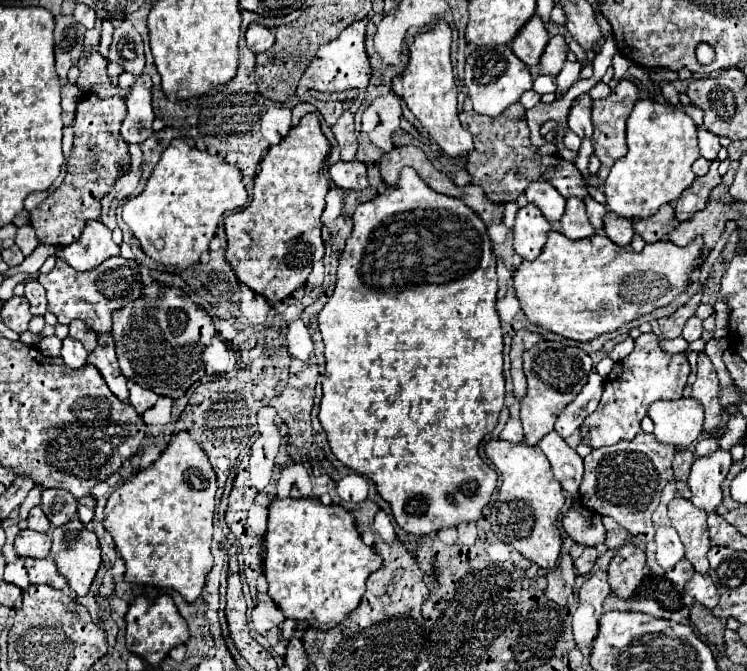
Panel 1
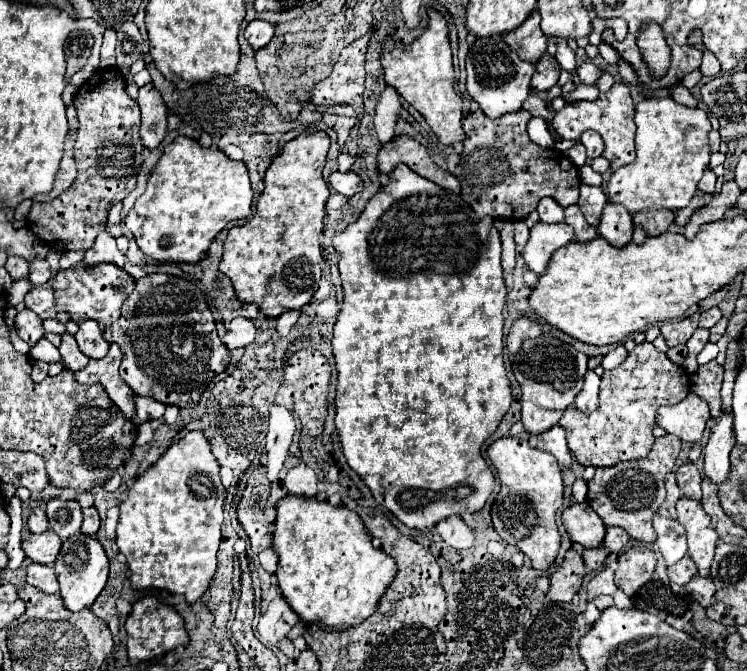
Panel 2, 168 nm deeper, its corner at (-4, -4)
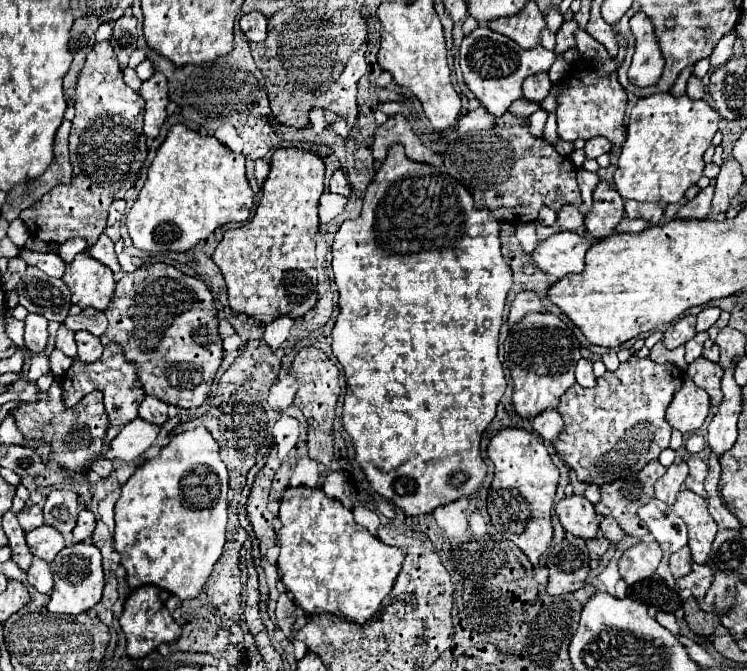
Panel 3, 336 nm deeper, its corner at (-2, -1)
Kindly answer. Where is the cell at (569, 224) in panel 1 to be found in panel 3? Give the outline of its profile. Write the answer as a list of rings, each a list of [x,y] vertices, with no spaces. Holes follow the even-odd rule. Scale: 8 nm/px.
[[[564,205],[558,213],[556,225],[558,225],[558,229],[572,229],[578,235],[586,235],[584,215],[580,213],[580,209],[576,205]]]

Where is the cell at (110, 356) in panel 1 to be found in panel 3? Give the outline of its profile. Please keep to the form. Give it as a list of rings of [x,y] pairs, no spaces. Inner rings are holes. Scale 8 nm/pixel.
[[[108,345],[104,347],[104,353],[98,361],[94,363],[84,363],[80,359],[76,359],[72,363],[72,367],[64,373],[64,403],[66,407],[72,407],[76,405],[86,393],[98,389],[104,393],[104,405],[106,405],[106,411],[108,411],[108,433],[106,433],[106,443],[110,443],[118,433],[120,429],[130,423],[132,419],[138,417],[138,405],[144,397],[144,391],[136,379],[136,369],[132,365],[128,365],[124,361],[124,355],[122,355],[122,345]]]

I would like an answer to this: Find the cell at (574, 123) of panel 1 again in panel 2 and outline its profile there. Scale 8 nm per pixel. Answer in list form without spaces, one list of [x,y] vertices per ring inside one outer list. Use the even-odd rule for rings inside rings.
[[[586,130],[580,140],[582,140],[582,144],[584,144],[586,150],[588,150],[588,158],[598,158],[598,156],[602,156],[602,152],[604,152],[604,140],[600,138],[598,132]]]

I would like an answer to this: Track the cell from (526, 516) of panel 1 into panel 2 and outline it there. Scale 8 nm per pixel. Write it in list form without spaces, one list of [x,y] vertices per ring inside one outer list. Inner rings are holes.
[[[510,436],[492,442],[486,452],[502,484],[492,504],[492,522],[498,536],[522,550],[530,558],[532,568],[540,572],[548,570],[560,548],[556,510],[562,506],[564,484],[556,458],[550,452],[532,448],[526,440]]]

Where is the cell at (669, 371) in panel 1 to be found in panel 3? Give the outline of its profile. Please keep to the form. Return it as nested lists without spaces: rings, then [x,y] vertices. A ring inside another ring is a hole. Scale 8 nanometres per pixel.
[[[630,357],[626,363],[620,363],[616,371],[606,371],[596,379],[596,387],[584,389],[580,385],[572,385],[558,405],[558,413],[564,419],[564,429],[556,441],[556,451],[564,455],[564,461],[576,471],[580,481],[602,485],[606,481],[614,481],[616,477],[640,469],[648,461],[656,459],[670,441],[672,427],[666,423],[664,413],[674,399],[674,393],[682,387],[684,373],[672,363],[654,363],[650,357]]]

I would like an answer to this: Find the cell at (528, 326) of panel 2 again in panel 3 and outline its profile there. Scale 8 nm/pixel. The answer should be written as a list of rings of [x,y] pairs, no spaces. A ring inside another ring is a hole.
[[[522,291],[516,295],[516,299],[512,301],[510,307],[510,317],[508,317],[508,327],[514,327],[518,321],[522,321],[522,317],[526,313],[534,313],[534,311],[542,311],[544,305],[540,301],[540,297],[534,291]]]

